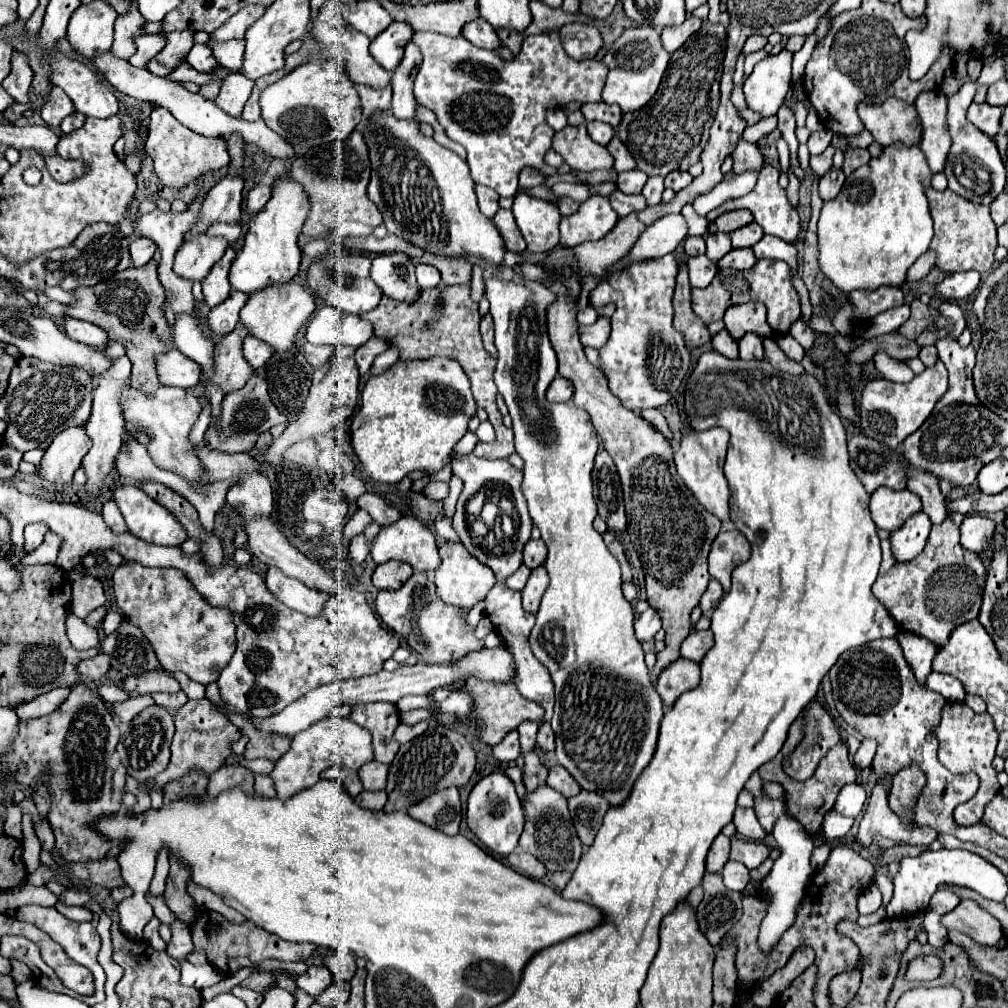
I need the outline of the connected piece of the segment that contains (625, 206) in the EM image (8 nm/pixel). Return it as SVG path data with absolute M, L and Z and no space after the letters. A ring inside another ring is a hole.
M620 189L612 191L612 195L610 195L610 205L616 207L618 217L626 217L626 215L630 215L632 211L640 211L640 209L646 209L646 207L648 207L644 195L624 195Z

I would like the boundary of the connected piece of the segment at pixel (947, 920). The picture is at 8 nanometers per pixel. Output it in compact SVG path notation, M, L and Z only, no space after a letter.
M960 901L960 905L946 913L940 923L948 931L960 931L982 945L996 945L1002 939L1000 921L974 901Z

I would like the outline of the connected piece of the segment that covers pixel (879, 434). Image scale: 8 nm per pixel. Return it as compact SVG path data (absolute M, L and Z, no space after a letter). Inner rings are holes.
M940 359L924 373L916 375L910 383L892 383L886 379L870 381L864 387L864 395L858 405L864 435L896 449L908 435L912 435L928 419L928 415L934 411L936 403L946 391L948 391L948 371Z

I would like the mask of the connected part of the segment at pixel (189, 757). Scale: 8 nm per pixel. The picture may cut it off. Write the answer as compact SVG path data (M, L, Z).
M188 699L178 709L174 721L176 721L176 735L174 735L174 741L172 741L170 765L168 765L168 769L164 773L160 773L154 779L154 785L160 787L160 789L168 781L182 777L192 767L200 767L206 773L214 773L218 767L222 767L224 759L232 753L232 743L236 743L242 737L242 731L236 725L232 725L228 721L228 717L222 715L216 709L216 705L212 701L208 701L208 699L198 699L198 701Z

